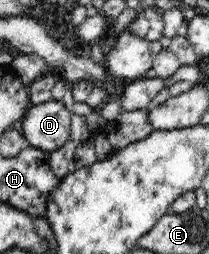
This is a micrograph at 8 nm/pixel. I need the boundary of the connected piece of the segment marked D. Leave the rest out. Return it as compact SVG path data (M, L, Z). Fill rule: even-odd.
M62 101L31 105L19 128L30 146L52 152L70 138L71 113Z

